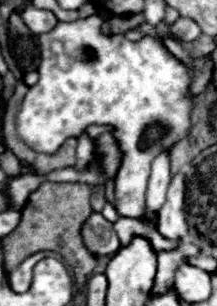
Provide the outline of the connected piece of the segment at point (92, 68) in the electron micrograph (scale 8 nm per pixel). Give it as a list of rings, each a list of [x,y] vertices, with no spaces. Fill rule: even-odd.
[[[100,16],[58,22],[52,32],[40,36],[40,50],[40,80],[30,86],[22,100],[16,116],[18,136],[34,152],[54,154],[66,138],[80,136],[80,126],[112,124],[124,152],[114,188],[116,210],[120,216],[142,218],[152,160],[160,150],[170,150],[190,130],[188,68],[150,36],[144,36],[140,42],[130,42],[126,36],[104,36],[100,32]],[[56,46],[68,56],[66,68],[58,66]]]

